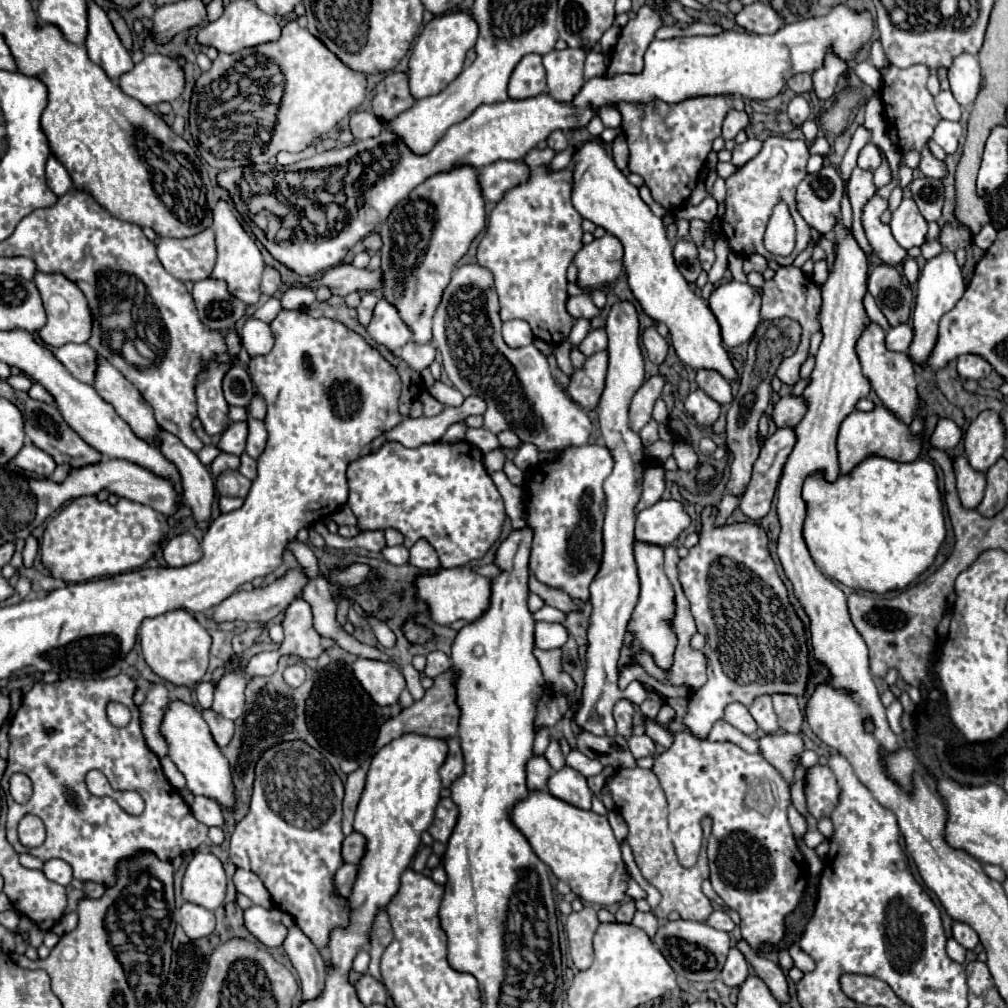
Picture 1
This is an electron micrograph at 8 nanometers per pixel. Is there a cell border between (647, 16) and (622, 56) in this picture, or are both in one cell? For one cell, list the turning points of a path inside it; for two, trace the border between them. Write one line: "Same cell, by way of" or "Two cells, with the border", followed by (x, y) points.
Same cell, by way of (630, 34)

